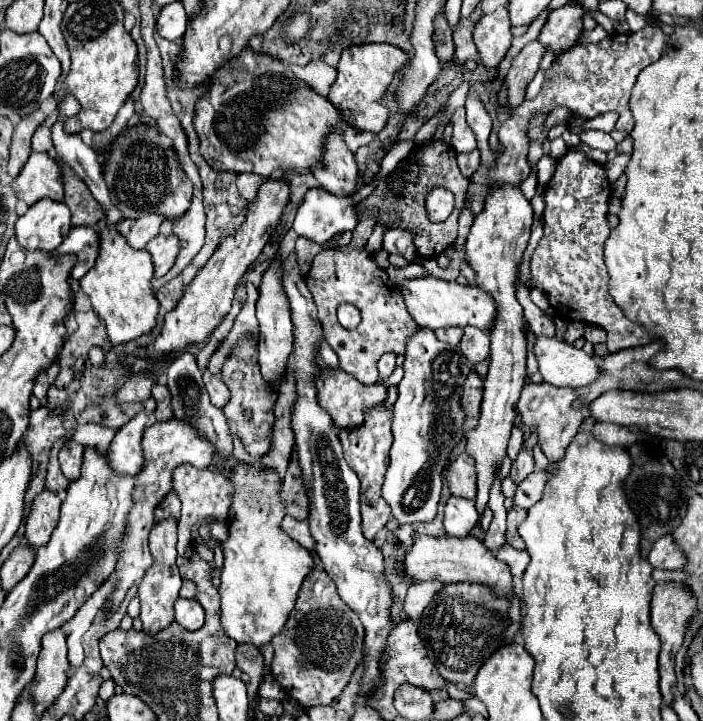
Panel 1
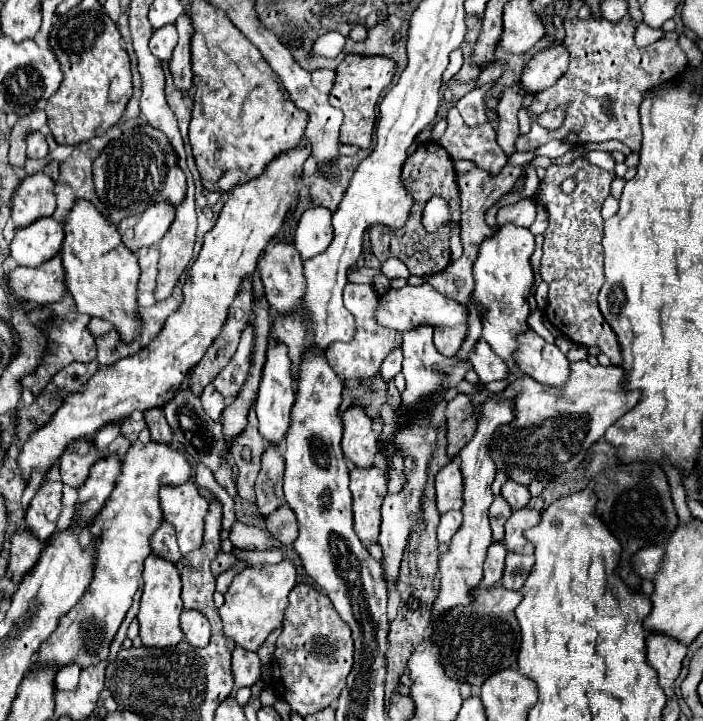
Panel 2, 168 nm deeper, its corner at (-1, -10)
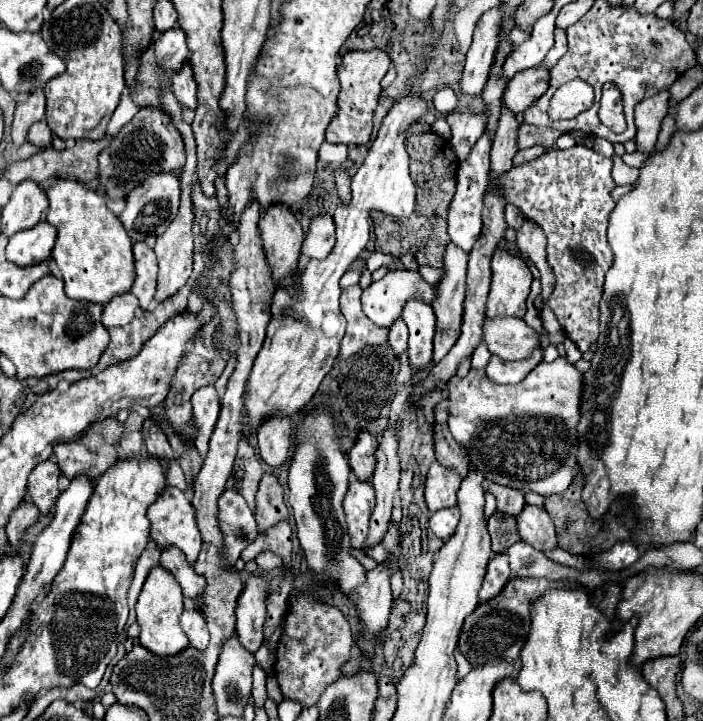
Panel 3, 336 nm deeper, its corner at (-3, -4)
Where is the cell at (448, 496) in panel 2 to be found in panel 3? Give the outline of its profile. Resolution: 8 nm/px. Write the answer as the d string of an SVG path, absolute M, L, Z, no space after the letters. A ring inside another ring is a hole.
M434 463L428 469L424 499L430 513L456 505L456 493L460 489L460 481L462 479L458 477L458 473L452 473L452 469L444 469L440 463Z

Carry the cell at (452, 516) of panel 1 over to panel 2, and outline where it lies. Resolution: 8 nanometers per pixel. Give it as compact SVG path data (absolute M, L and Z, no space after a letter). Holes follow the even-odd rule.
M450 511L450 513L444 513L440 517L440 525L438 525L438 541L442 543L450 543L454 533L460 529L462 525L462 511Z

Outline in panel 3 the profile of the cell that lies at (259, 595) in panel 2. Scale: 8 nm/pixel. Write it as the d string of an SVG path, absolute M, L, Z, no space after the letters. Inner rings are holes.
M260 575L248 579L246 589L238 597L236 605L236 631L238 639L250 653L256 653L262 645L262 625L266 619L266 595L268 581Z

